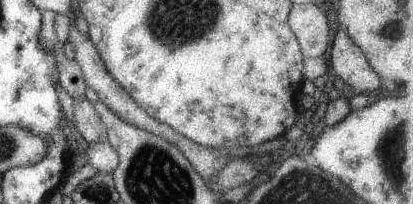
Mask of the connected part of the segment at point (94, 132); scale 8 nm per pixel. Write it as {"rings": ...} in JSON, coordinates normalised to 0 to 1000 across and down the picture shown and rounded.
{"rings":[[[174,480],[177,608],[213,706],[254,691],[254,618],[245,603],[225,515],[206,480]]]}

